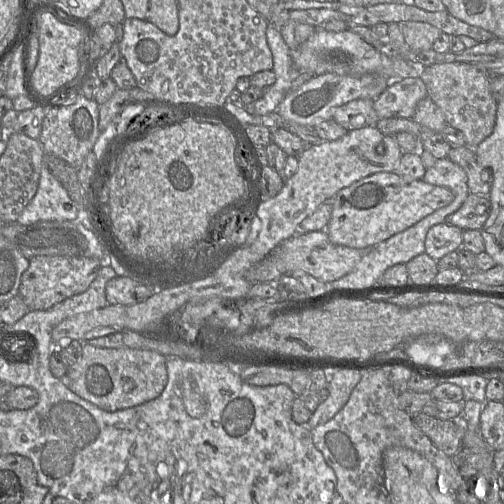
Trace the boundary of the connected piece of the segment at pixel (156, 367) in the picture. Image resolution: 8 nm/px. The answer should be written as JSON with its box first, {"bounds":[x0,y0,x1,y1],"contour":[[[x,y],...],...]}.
{"bounds":[65,345,168,412],"contour":[[[84,345],[79,360],[68,368],[65,382],[81,398],[113,412],[144,404],[160,396],[168,380],[166,363],[164,355],[151,350]]]}

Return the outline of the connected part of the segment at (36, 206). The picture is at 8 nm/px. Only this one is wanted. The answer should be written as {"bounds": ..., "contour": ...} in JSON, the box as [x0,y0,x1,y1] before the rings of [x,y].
{"bounds":[17,163,79,225],"contour":[[[43,163],[38,188],[33,199],[17,219],[21,225],[39,221],[71,221],[79,219],[79,211],[68,192]]]}

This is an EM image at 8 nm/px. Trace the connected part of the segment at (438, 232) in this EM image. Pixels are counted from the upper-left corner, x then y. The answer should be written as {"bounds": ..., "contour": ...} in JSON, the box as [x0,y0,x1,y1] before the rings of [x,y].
{"bounds":[425,223,463,260],"contour":[[[440,223],[432,226],[425,238],[425,253],[435,260],[439,260],[446,254],[458,250],[462,246],[463,230]]]}

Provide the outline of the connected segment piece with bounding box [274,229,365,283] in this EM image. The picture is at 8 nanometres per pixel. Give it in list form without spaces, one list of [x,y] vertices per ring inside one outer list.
[[[325,230],[296,233],[274,248],[277,256],[283,261],[286,273],[304,271],[314,278],[330,283],[351,272],[364,256],[365,249],[350,248],[333,244]]]

